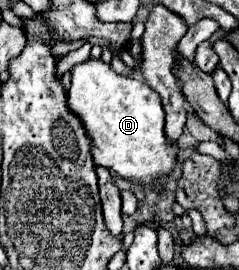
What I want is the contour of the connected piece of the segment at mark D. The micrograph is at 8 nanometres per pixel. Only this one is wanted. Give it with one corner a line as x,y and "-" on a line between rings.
90,58
72,68
72,86
68,90
68,106
82,120
86,132
92,138
92,158
96,166
104,166
116,172
120,178
138,182
142,186
150,186
160,190
168,176
174,172
178,162
178,142
172,142
164,134
164,108
160,104
160,96
142,80
116,74
110,64
102,60

